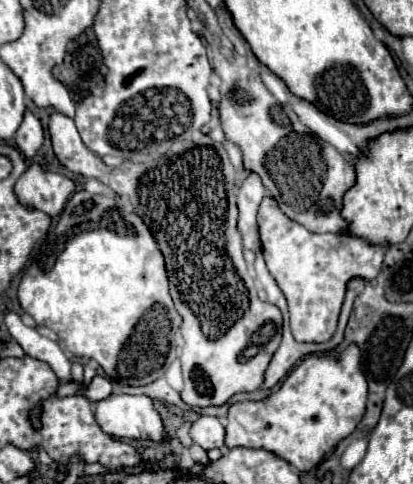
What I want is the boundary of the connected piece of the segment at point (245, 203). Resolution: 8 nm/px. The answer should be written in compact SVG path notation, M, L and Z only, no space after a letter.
M250 173L238 193L238 231L242 235L244 249L260 251L260 239L258 239L258 225L256 225L256 211L260 201L264 199L266 189L256 173Z

